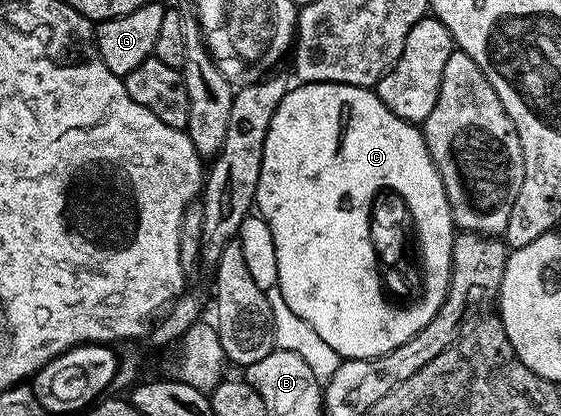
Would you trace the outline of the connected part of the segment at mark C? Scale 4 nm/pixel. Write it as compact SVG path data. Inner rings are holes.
M299 83L292 86L287 96L281 101L281 105L277 105L277 113L273 113L273 121L269 121L269 133L265 137L265 145L263 146L261 177L257 181L255 207L273 233L273 245L277 245L277 273L286 304L293 309L293 313L297 313L298 317L301 317L302 321L308 322L314 332L330 348L335 349L343 359L376 359L388 351L405 345L405 341L409 341L413 335L421 333L421 329L425 329L425 325L429 325L429 321L433 321L436 309L443 302L443 297L449 293L451 266L453 265L453 239L457 234L457 228L447 204L447 194L443 188L439 170L435 168L435 163L431 159L427 142L423 140L422 130L416 124L389 113L389 109L385 109L385 105L374 90L354 87L348 83ZM379 183L391 183L391 187L399 187L399 191L403 191L403 195L407 195L407 203L411 203L411 208L415 210L415 219L419 219L419 235L423 235L423 252L427 255L427 283L423 287L423 294L406 305L396 305L387 298L383 290L383 282L379 279L379 266L375 260L375 250L373 244L369 242L373 216L371 210L367 208L367 199L373 199L373 192L375 187L379 187Z

